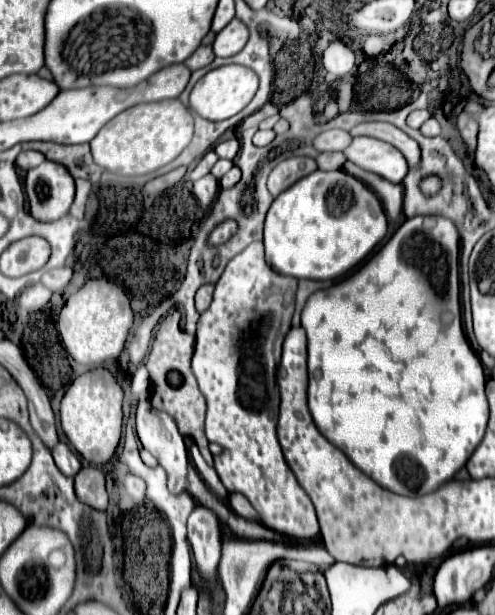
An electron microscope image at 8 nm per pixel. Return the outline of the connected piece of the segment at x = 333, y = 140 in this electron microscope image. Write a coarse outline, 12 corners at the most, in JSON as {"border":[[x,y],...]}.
{"border":[[329,129],[317,135],[319,153],[343,151],[353,137],[347,131]]}

